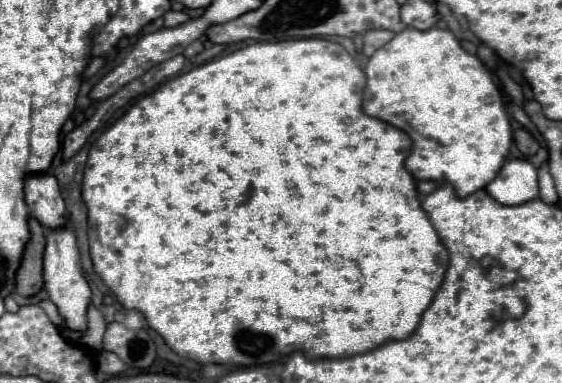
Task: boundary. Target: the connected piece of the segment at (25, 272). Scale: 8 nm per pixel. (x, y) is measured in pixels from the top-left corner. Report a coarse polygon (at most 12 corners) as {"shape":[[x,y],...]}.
{"shape":[[29,219],[31,241],[17,271],[17,293],[33,297],[43,287],[45,231]]}

